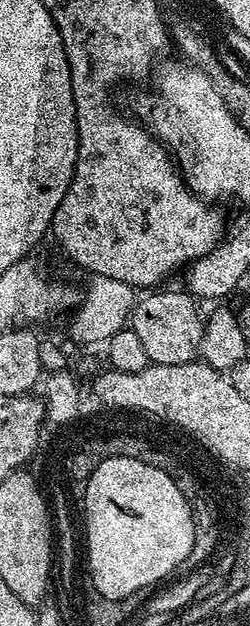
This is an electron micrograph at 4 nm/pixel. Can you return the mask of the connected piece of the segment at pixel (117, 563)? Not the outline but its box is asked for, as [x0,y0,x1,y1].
[86,460,194,599]

